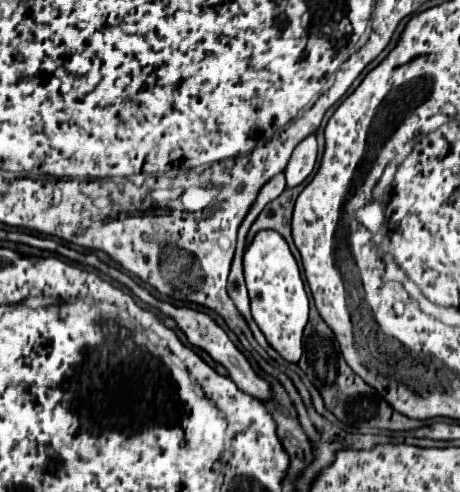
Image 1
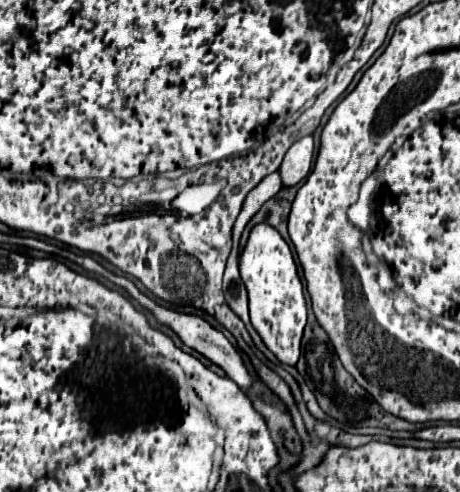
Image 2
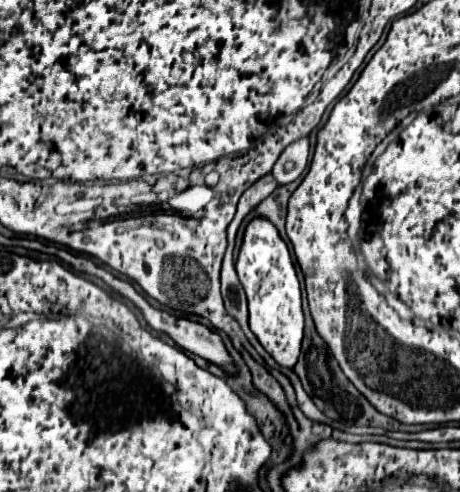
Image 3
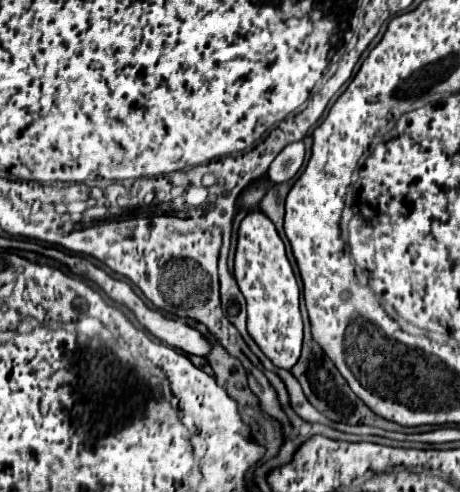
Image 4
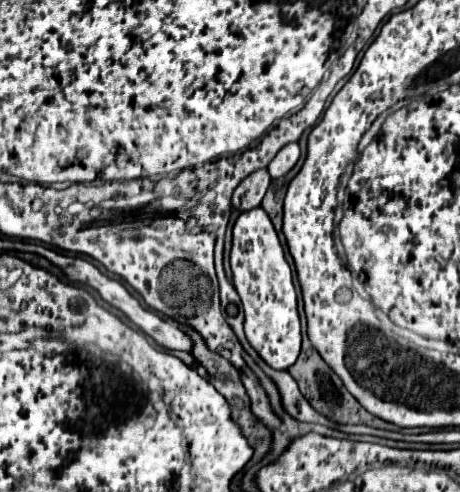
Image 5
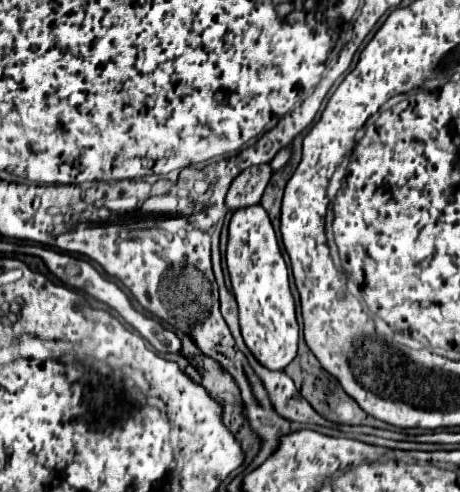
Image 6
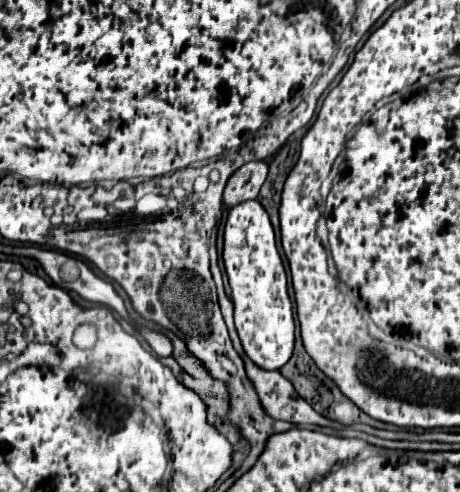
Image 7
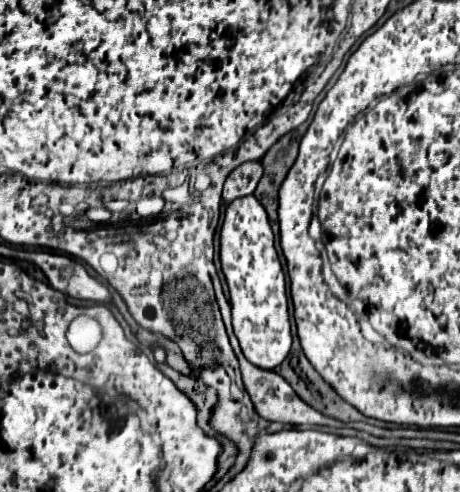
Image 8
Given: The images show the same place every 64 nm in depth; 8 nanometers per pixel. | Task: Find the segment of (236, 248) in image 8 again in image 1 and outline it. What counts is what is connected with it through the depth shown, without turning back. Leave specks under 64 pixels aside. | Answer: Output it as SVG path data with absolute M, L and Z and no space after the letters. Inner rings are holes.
M262 230L246 248L244 278L250 292L252 316L258 328L284 360L298 362L304 352L302 339L308 322L308 294L304 290L304 282L290 246L278 232Z

